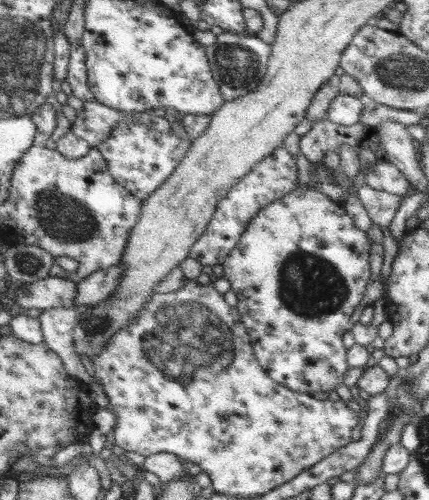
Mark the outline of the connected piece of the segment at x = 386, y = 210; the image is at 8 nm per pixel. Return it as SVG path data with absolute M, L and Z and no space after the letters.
M359 182L353 190L357 202L361 202L363 210L367 212L367 218L371 220L373 226L381 228L389 228L391 220L395 218L395 212L399 210L403 198L395 196L395 194L387 194L383 190L373 190L367 188L363 182Z

